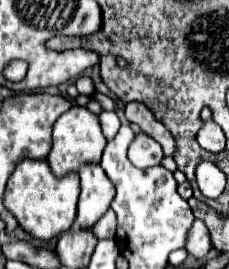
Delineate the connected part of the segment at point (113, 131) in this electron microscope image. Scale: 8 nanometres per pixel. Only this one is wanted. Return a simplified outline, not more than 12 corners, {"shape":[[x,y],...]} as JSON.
{"shape":[[103,111],[99,115],[107,141],[115,139],[121,121],[117,113]]}

